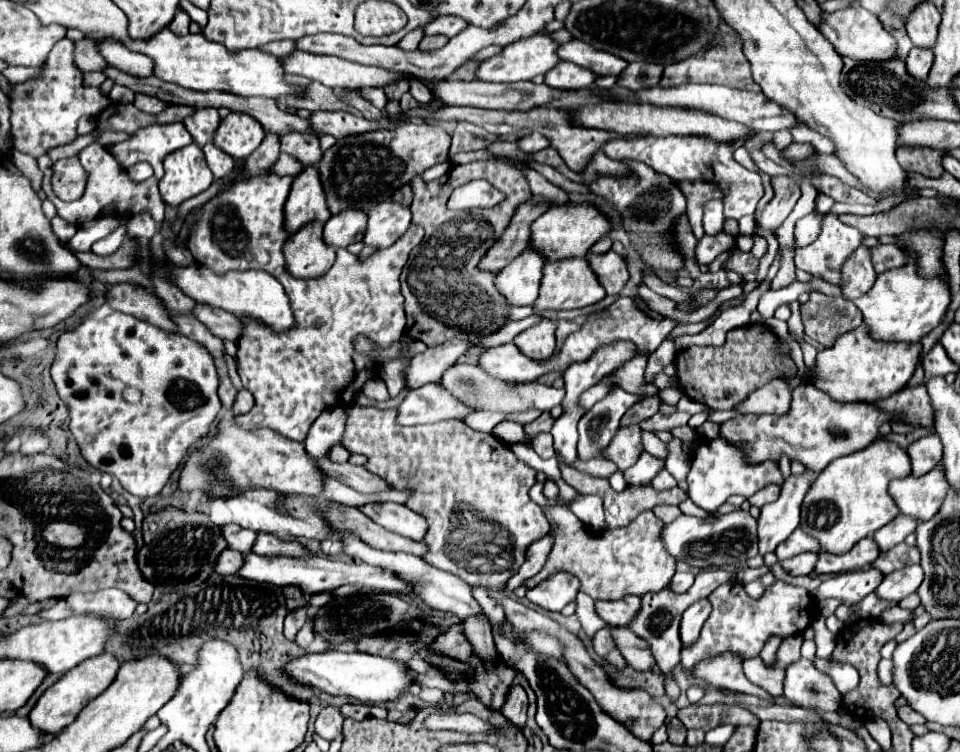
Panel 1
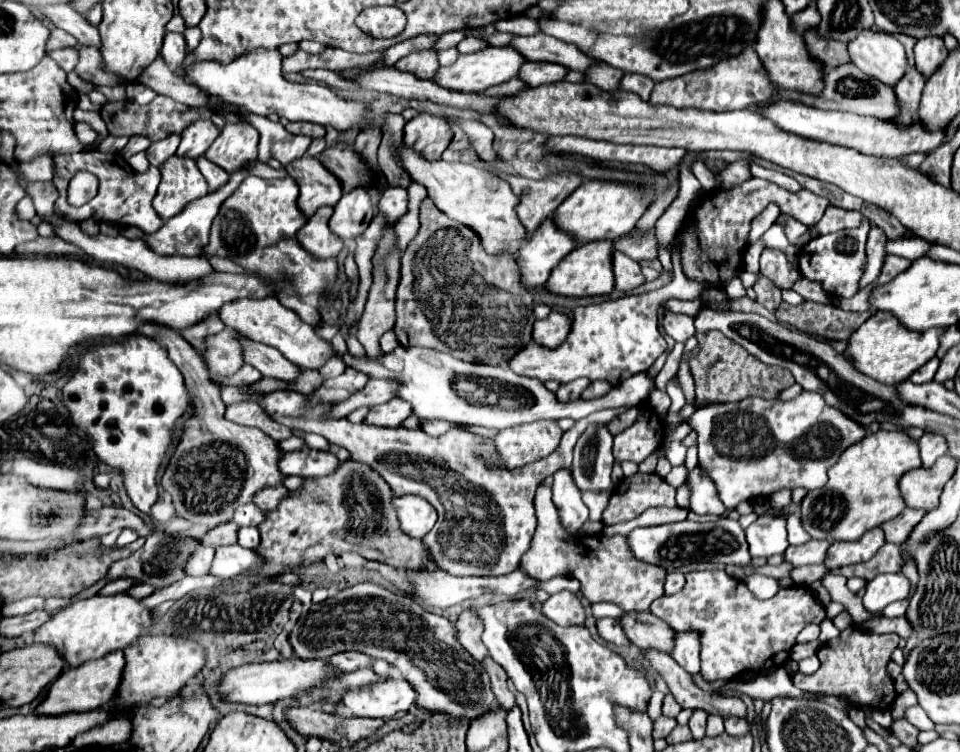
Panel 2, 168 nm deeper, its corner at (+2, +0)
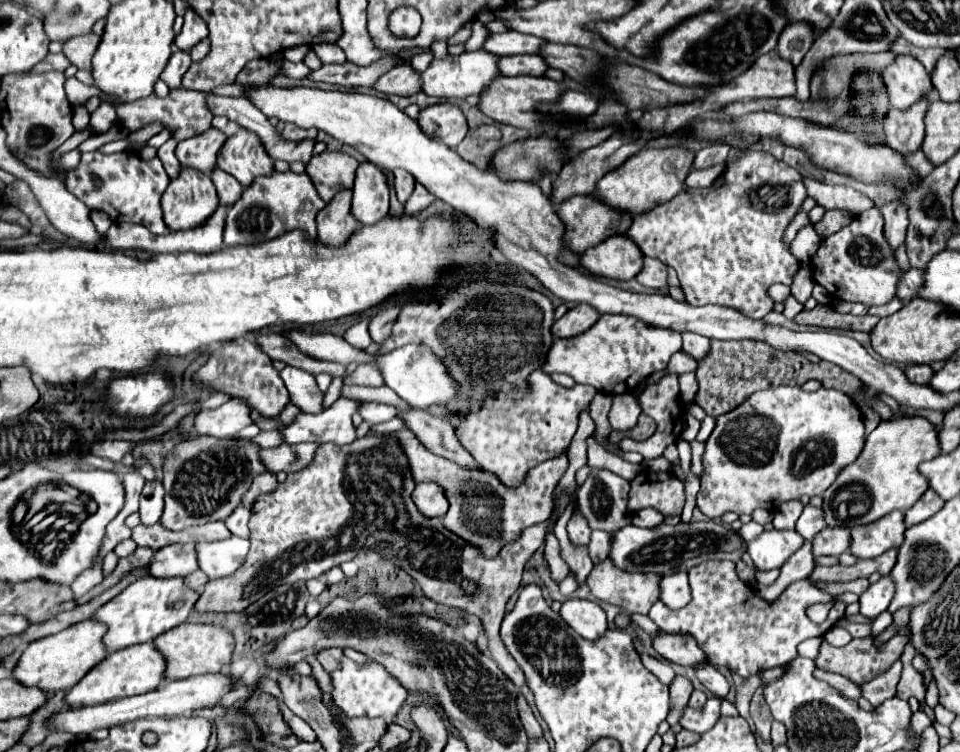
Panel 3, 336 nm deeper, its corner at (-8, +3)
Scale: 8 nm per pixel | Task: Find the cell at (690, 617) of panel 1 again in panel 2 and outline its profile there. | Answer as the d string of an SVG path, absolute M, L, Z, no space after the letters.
M694 630L676 632L672 658L688 672L696 674L700 670L700 638Z

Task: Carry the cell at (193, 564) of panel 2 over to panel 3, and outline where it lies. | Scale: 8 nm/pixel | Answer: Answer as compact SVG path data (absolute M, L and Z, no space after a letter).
M172 543L162 547L152 561L150 573L156 577L176 577L176 575L190 575L198 569L196 555L192 555L194 543Z

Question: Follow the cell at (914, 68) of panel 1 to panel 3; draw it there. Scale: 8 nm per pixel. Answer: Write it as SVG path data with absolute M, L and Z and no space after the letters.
M918 103L912 111L896 111L888 113L884 119L886 143L892 151L900 155L910 155L920 149L924 141L924 117L928 111L928 103Z

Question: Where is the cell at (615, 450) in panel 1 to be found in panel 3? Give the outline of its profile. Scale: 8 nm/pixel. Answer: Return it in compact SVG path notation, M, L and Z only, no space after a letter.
M666 373L656 385L646 387L646 389L638 395L638 405L642 407L642 411L644 411L646 415L650 415L650 417L656 421L658 429L656 429L656 433L654 433L650 439L646 439L646 441L634 441L634 439L630 439L630 437L624 437L624 439L620 441L620 449L622 449L622 451L638 451L638 453L644 455L644 459L660 457L660 455L664 453L664 449L666 449L668 445L672 445L672 443L680 437L680 433L682 433L682 429L684 429L684 423L682 423L682 405L680 405L680 397L678 397L678 395L680 395L678 375L672 375L672 373Z

